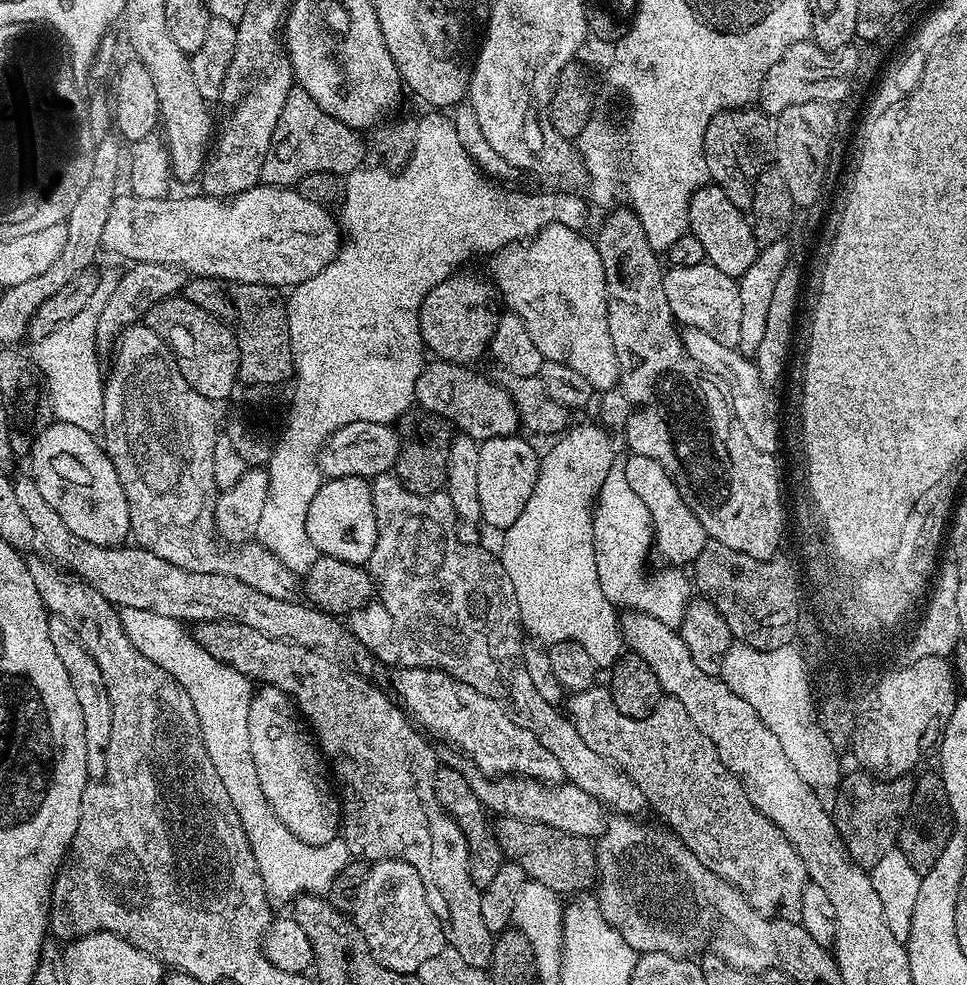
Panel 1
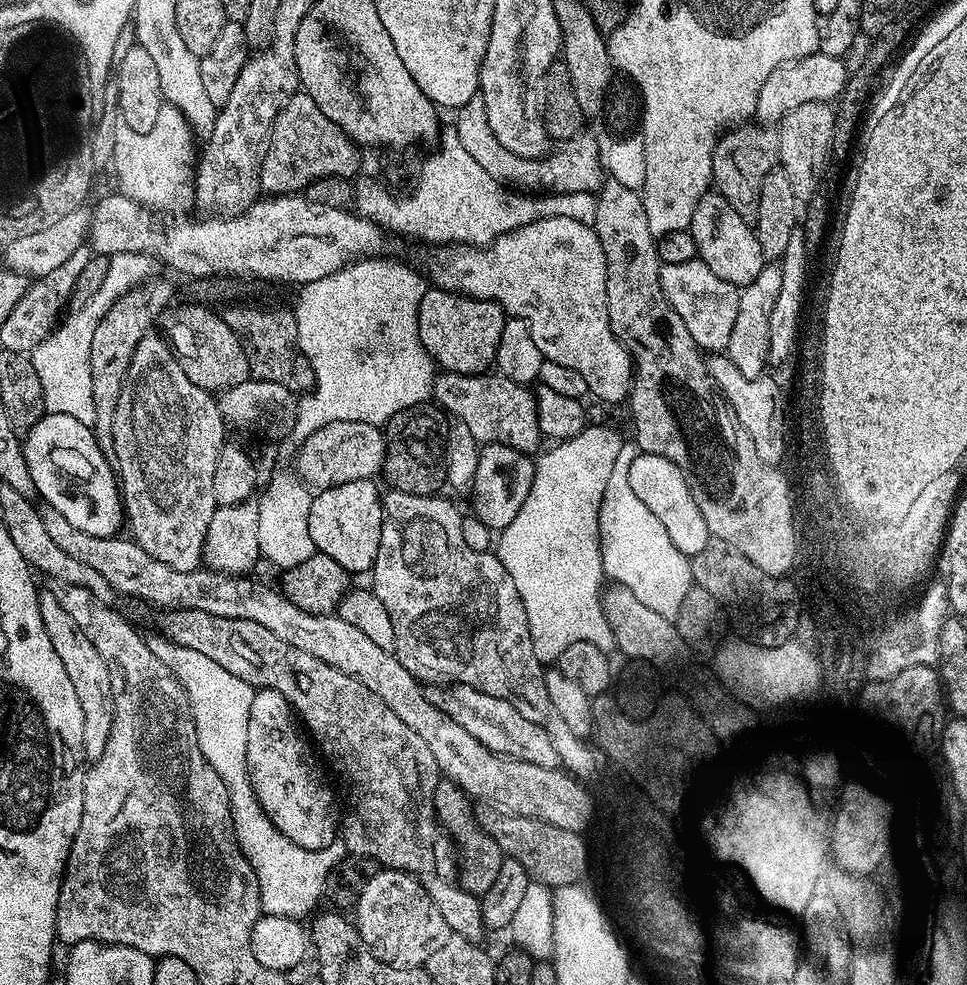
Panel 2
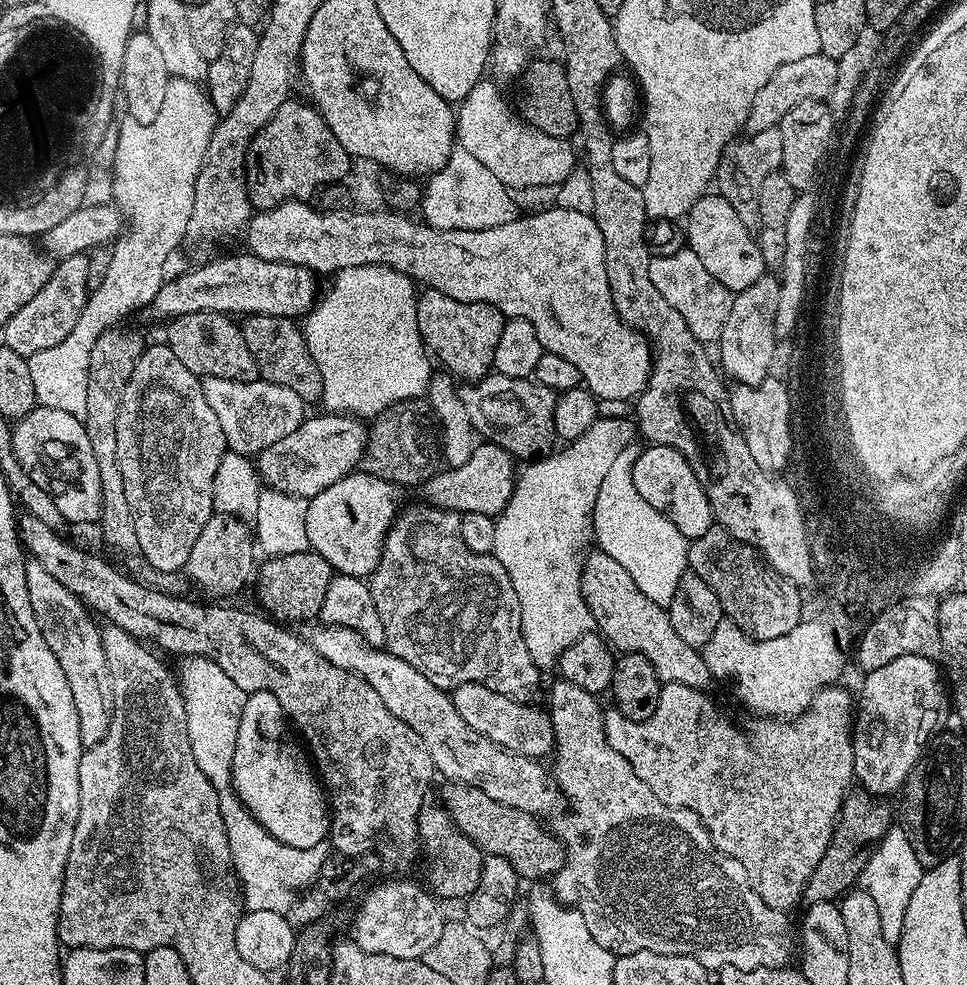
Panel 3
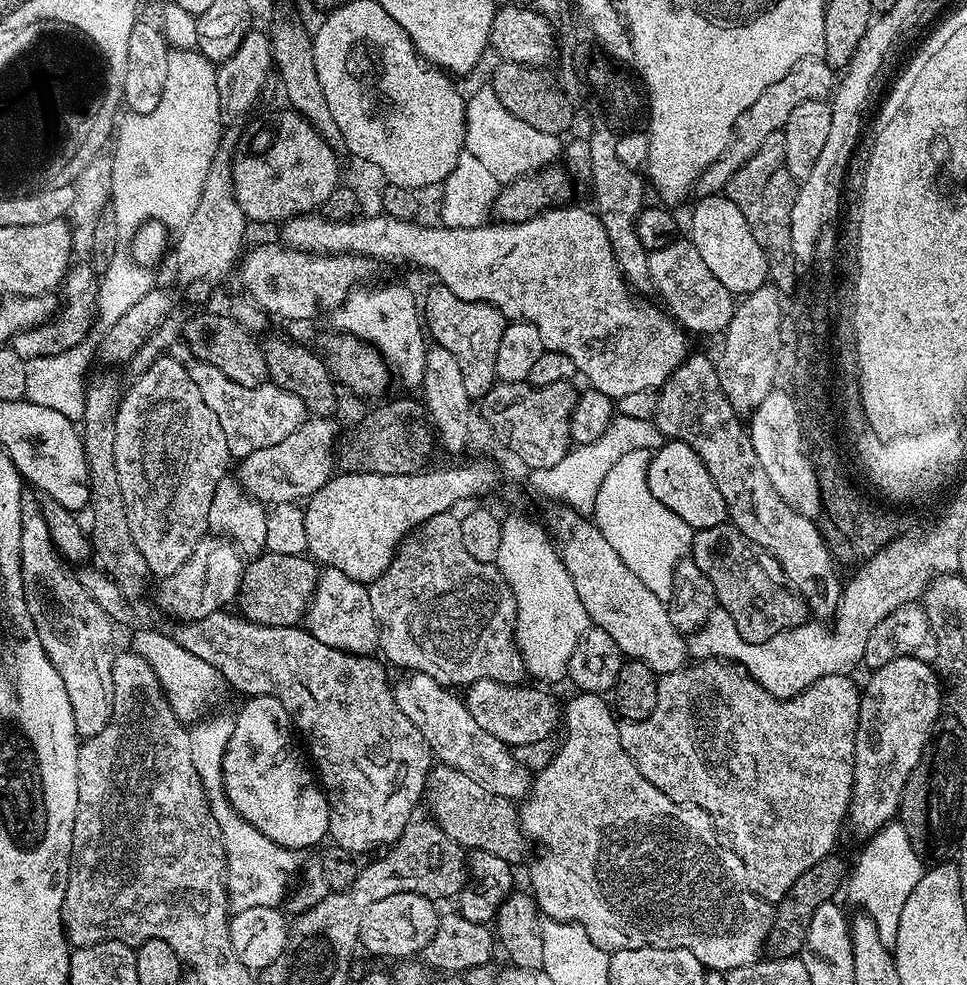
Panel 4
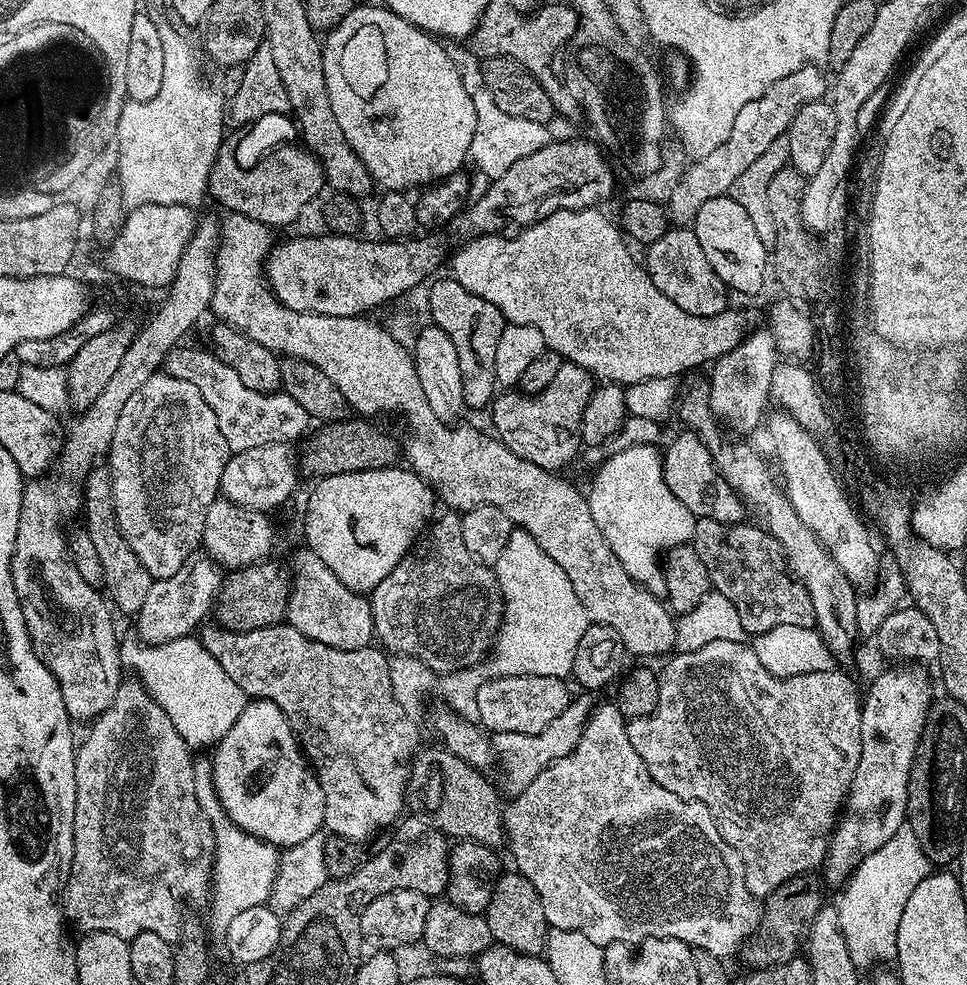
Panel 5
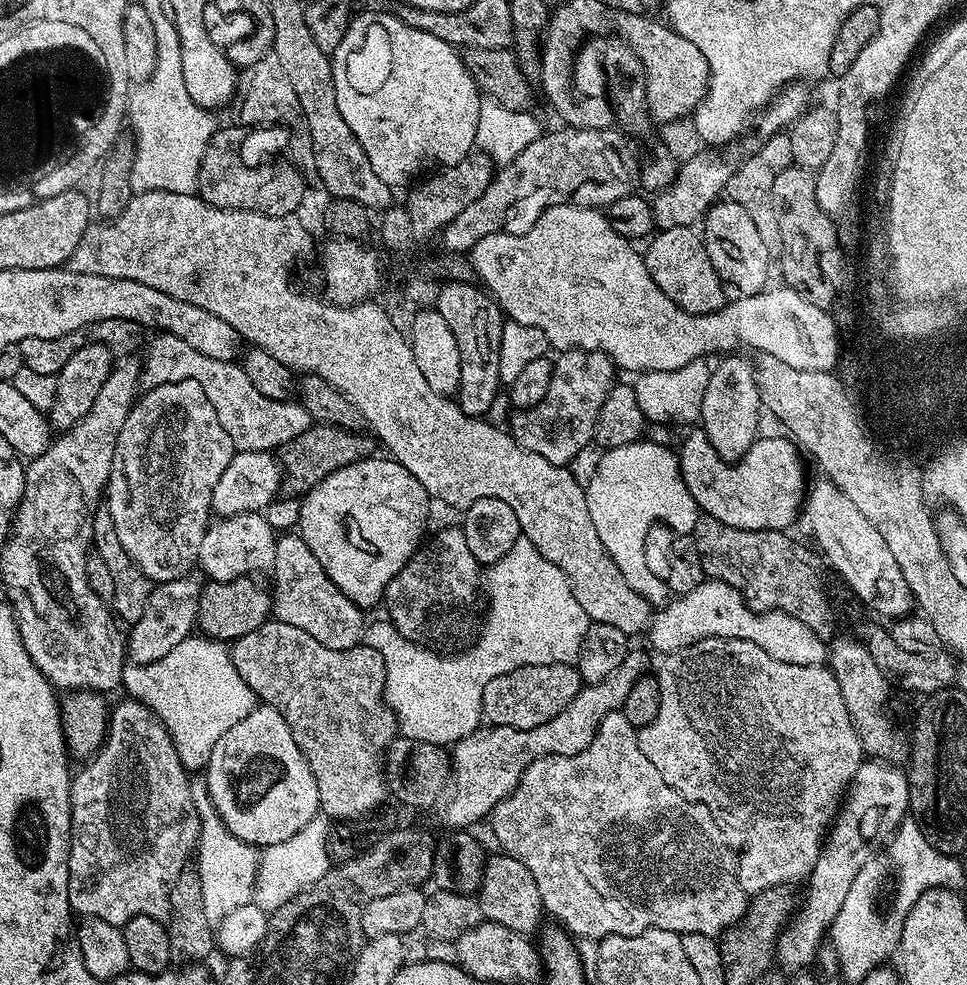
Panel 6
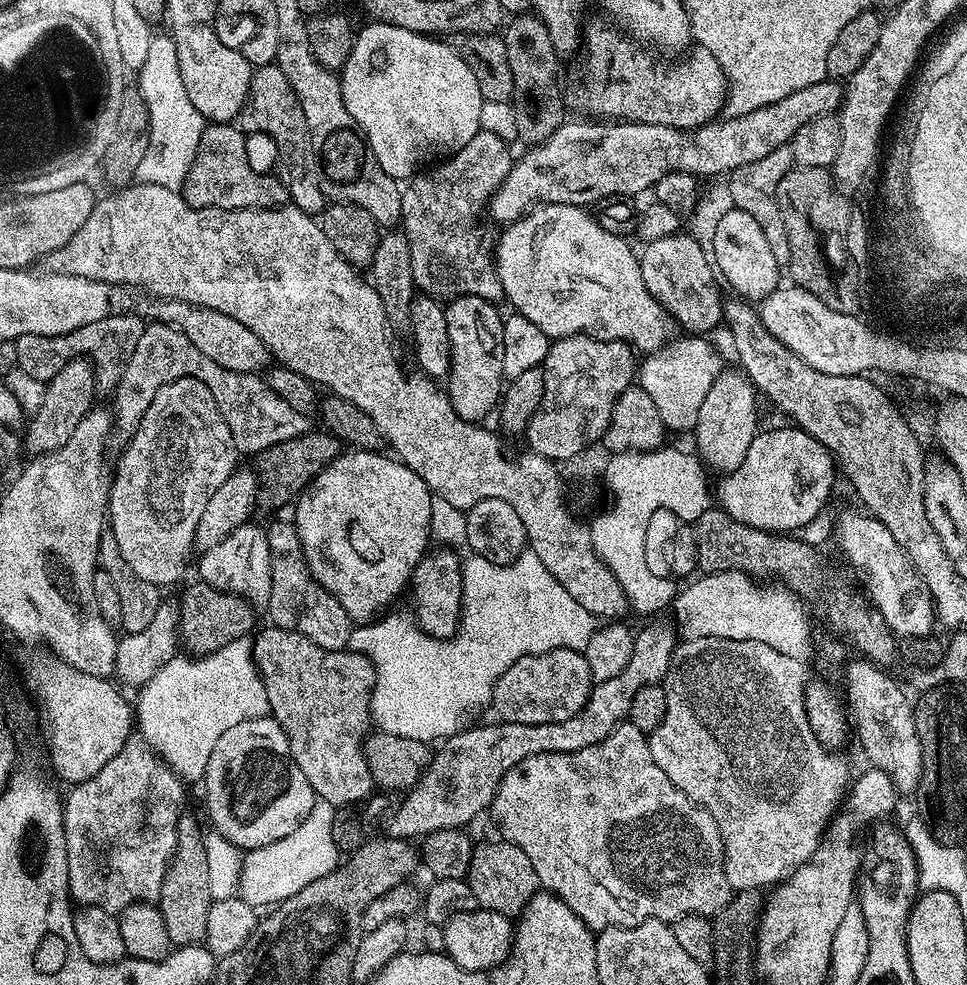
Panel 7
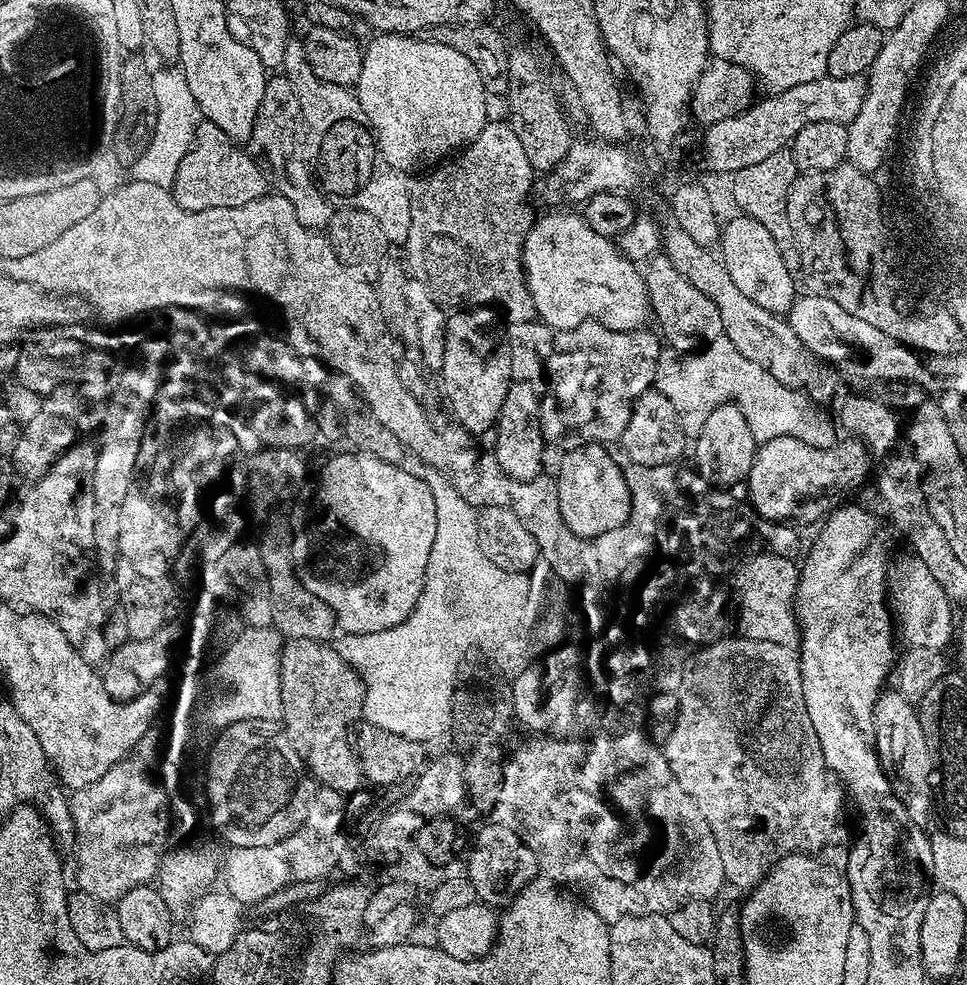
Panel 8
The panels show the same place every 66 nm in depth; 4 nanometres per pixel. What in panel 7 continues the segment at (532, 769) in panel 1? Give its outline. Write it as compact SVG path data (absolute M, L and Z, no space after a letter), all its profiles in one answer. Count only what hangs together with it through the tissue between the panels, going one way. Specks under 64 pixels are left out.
M555 648L549 652L543 652L537 656L523 656L510 666L510 670L503 672L498 678L495 688L492 690L491 707L501 721L510 724L545 724L551 720L565 720L574 718L583 710L588 701L590 691L590 677L588 675L588 663L583 651L575 652L569 648Z

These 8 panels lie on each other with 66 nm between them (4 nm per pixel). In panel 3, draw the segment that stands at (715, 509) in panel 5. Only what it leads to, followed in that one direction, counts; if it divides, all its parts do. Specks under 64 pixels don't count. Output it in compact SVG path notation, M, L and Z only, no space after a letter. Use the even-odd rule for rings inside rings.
M661 444L645 447L634 464L632 477L638 494L642 495L650 506L654 506L660 513L670 518L672 522L680 520L680 524L684 524L684 508L688 508L688 512L692 512L692 516L688 516L688 520L692 520L692 528L684 528L681 532L689 540L708 533L715 525L715 516L709 499L706 498L704 488L701 487L697 475L694 474L693 468L686 461L685 456L678 450L674 450L673 447ZM648 484L652 484L652 488L656 488L656 492L648 492Z

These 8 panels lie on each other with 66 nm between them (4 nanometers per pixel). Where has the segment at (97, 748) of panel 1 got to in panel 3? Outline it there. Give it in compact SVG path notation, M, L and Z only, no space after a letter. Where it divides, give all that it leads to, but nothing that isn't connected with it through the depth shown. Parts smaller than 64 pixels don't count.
M36 560L26 563L26 590L30 590L30 606L46 638L46 646L54 650L54 658L62 665L62 674L70 682L70 694L74 694L74 710L78 710L78 738L85 748L98 746L106 738L112 721L112 687L110 670L106 666L106 650L100 637L97 621L90 615L90 609L77 598L58 578L53 578Z

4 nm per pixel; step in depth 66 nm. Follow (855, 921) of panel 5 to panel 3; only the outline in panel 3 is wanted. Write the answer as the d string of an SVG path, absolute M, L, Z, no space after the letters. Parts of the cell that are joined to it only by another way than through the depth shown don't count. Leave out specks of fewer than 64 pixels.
M893 826L882 838L882 842L870 854L870 862L862 870L858 884L863 891L874 898L878 905L878 918L882 922L882 934L890 941L899 941L902 934L902 922L906 918L906 906L910 902L910 894L918 887L920 875L925 868L918 862L918 854L910 847L910 838L906 838L903 828Z

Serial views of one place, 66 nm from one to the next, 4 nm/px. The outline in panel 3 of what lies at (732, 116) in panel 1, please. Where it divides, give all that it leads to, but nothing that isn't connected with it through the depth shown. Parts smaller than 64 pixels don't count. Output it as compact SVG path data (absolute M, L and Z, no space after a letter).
M779 127L767 128L761 132L741 135L727 144L722 158L716 167L714 184L719 195L734 206L738 218L742 218L742 226L746 226L754 234L760 231L760 215L758 214L758 193L762 190L762 182L771 172L781 171L782 162L782 134Z

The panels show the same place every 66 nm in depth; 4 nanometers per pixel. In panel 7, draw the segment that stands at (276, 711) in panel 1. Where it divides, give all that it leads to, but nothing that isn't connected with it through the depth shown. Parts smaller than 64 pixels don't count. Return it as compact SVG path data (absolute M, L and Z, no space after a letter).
M271 715L238 722L238 726L230 726L230 730L226 730L216 739L202 787L204 800L208 803L208 816L212 819L211 827L221 832L231 844L241 850L270 846L270 842L286 838L286 834L302 826L302 818L310 814L314 802L318 799L306 774L298 770L298 762L294 762L290 754L290 742L286 742L282 726L272 719Z

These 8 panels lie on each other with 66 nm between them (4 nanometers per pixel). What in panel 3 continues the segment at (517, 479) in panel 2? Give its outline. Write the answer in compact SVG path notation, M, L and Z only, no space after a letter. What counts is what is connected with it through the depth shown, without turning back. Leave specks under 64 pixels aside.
M480 442L475 445L473 453L470 454L470 460L457 468L449 467L447 470L441 470L435 476L428 479L427 487L432 488L431 507L445 508L447 512L463 514L465 512L477 512L478 514L497 517L503 512L504 507L510 502L512 492L516 488L516 477L518 475L518 464L513 456L506 450L499 448L496 444Z

